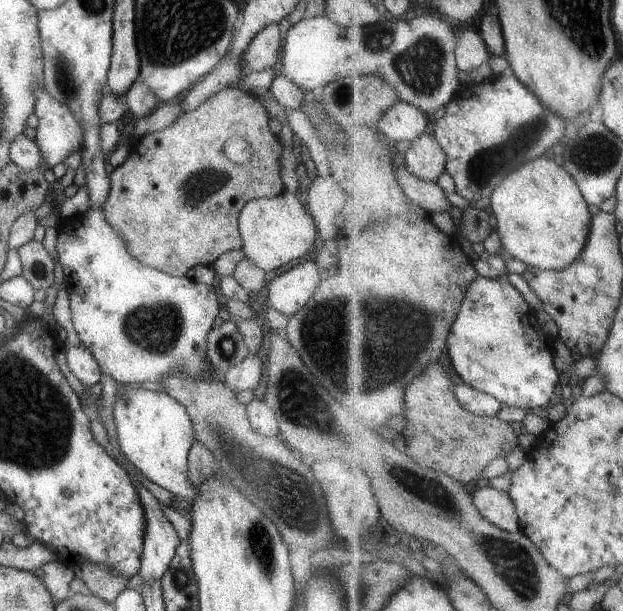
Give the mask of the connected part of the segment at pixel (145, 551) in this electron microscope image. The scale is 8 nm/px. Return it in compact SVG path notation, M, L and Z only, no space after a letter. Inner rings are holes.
M129 475L132 486L136 489L141 507L143 508L143 515L145 518L143 530L143 543L141 548L138 574L143 581L148 579L160 579L165 568L169 565L169 560L172 558L173 552L180 542L178 535L175 533L172 525L167 521L167 518L162 512L161 505L150 494L148 489L135 477Z

